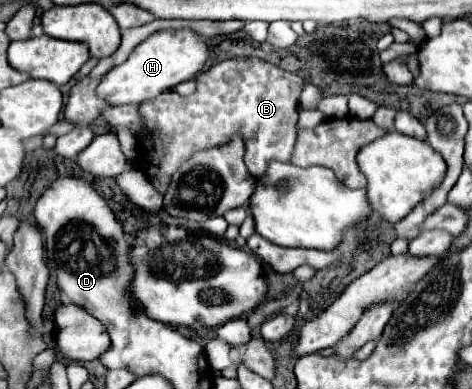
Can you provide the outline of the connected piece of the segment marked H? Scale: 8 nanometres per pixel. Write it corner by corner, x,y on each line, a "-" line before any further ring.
177,28
177,30
159,30
147,36
141,44
135,46
135,50
129,54
129,58
105,74
103,82
99,84
97,92
101,98
117,104
141,104
143,100
155,98
161,92
173,90
177,84
187,82
195,78
195,74
203,68
203,64
209,58
209,46
191,28

